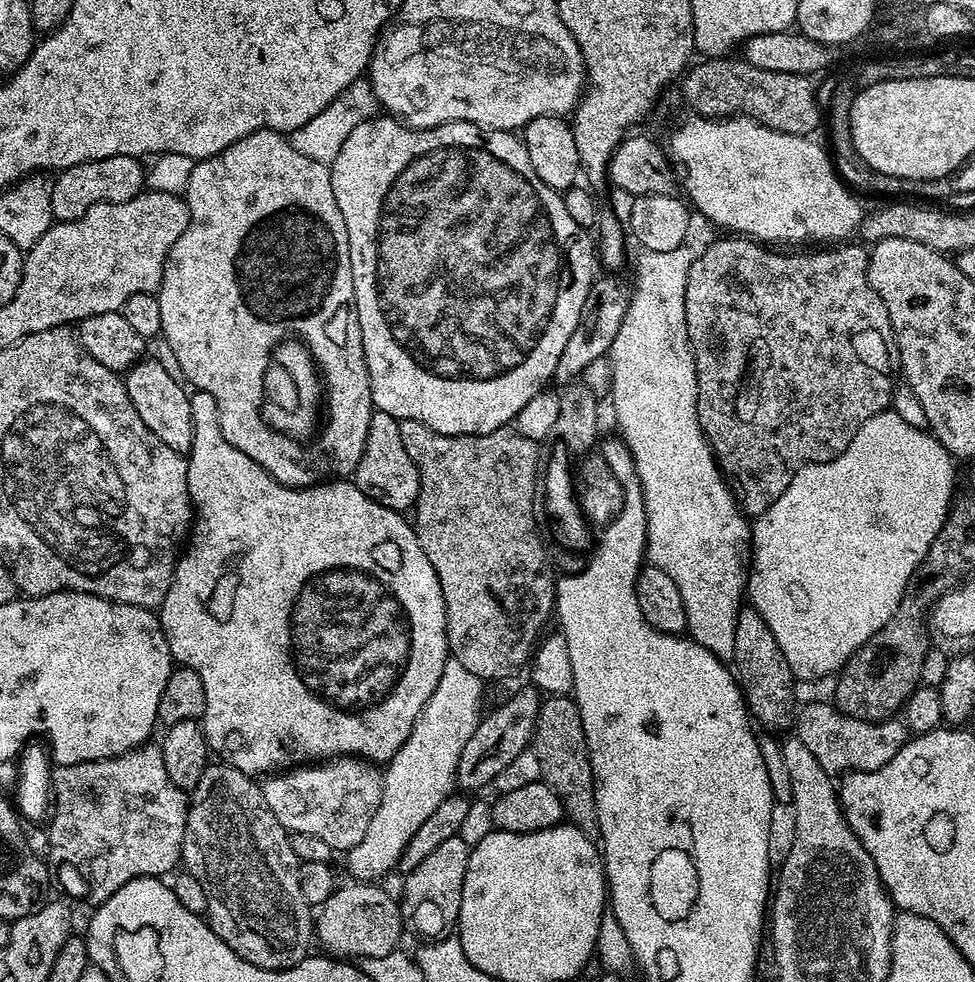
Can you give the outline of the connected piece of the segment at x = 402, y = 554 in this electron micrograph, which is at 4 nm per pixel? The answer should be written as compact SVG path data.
M193 391L191 397L194 442L186 453L186 459L188 497L192 499L194 519L190 524L190 539L177 559L170 590L160 604L158 615L173 661L185 668L193 668L198 678L202 678L202 686L206 690L202 727L209 749L215 755L217 752L223 763L253 778L275 774L289 766L338 756L350 756L365 762L392 760L406 738L410 738L410 730L422 706L426 706L430 694L434 694L434 686L438 686L444 664L450 659L442 586L434 566L430 566L430 558L426 558L418 542L415 527L409 521L407 524L397 509L374 502L352 482L321 482L310 488L287 488L278 483L266 470L262 470L262 466L258 466L258 462L246 458L242 450L230 446L230 442L222 438L218 410L210 394Z

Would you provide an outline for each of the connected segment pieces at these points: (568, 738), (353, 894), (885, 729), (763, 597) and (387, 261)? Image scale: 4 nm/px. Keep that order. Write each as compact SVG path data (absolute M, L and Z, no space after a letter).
M549 695L541 703L531 747L535 748L538 754L538 766L543 783L550 785L554 794L558 794L567 823L589 834L599 833L596 784L592 780L588 743L584 737L580 711L571 695Z
M349 882L350 884L337 887L326 902L319 905L314 916L314 936L317 941L325 944L327 951L336 958L356 958L352 956L369 956L372 960L380 960L388 956L396 948L402 933L399 903L388 892L383 892L376 882Z
M831 703L808 704L802 708L794 720L795 735L799 736L806 750L810 750L814 758L818 758L818 766L822 766L822 770L829 774L878 770L886 766L886 762L894 758L894 754L898 754L898 750L910 736L903 719L900 718L889 718L879 722L859 720L839 712Z
M885 410L867 420L858 429L850 446L846 446L842 454L838 454L832 460L806 464L797 470L784 493L762 515L755 517L750 528L750 571L746 596L751 607L756 609L766 626L770 628L770 634L774 634L774 642L778 642L782 654L786 654L786 662L790 662L790 670L797 681L816 680L819 676L831 677L839 673L844 667L845 660L853 656L887 620L895 616L896 607L909 591L908 579L917 575L920 563L924 561L924 556L930 550L938 530L942 530L946 522L948 509L952 506L954 493L958 488L956 464L954 457L940 445L940 441L931 431L910 426L910 422L898 418L896 412Z
M380 114L373 119L363 120L361 124L354 126L350 138L346 138L346 142L342 142L342 150L338 150L336 159L332 161L330 167L334 198L338 198L338 210L342 210L342 222L346 222L346 230L348 231L356 309L358 310L358 322L362 330L364 357L368 363L368 373L370 374L373 405L379 411L390 414L399 421L417 420L426 426L430 426L430 430L450 434L451 436L481 436L484 432L493 432L511 425L515 421L516 415L522 410L522 406L526 406L526 402L530 402L530 398L534 398L534 394L545 391L547 384L544 383L555 377L558 358L562 358L562 350L566 350L566 342L570 342L570 334L574 334L574 326L578 326L582 306L586 306L588 291L592 289L593 279L597 275L596 268L598 269L598 248L594 243L593 233L587 228L578 226L578 222L574 222L574 218L570 218L570 214L566 210L563 195L546 182L542 182L542 178L538 178L538 170L534 170L534 162L530 162L528 147L525 146L523 139L512 130L484 128L481 124L471 124L465 120L451 120L445 124L438 124L433 128L410 128L407 124L387 114Z

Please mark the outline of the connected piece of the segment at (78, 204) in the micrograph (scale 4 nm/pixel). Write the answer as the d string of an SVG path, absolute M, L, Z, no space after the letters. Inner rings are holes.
M111 156L63 169L52 184L52 219L76 220L95 204L121 204L140 195L146 184L146 168L135 156Z

